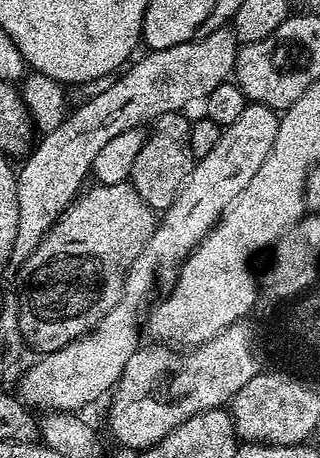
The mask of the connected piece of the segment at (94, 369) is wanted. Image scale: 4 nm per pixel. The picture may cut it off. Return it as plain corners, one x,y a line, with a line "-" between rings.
250,102
244,114
232,122
232,126
223,128
220,142
216,142
215,148
195,163
176,202
172,202
172,206
161,213
154,225
152,238
148,238
140,258
132,262
126,275
126,284
122,288
120,303
108,314
104,314
102,321
87,335
68,342
68,346
58,352
38,358
40,360
23,374
16,392
31,409
77,413
82,410
78,408
86,408
93,400
100,399
102,395
105,397
117,385
124,374
124,366
128,366
128,358
132,358
140,346
138,328
140,332
144,317
151,307
150,295
154,292
158,271
161,268
173,269
185,260
190,251
218,223
240,190
252,182
256,170
264,166
264,158
268,158
276,142
279,119
279,113
269,106

